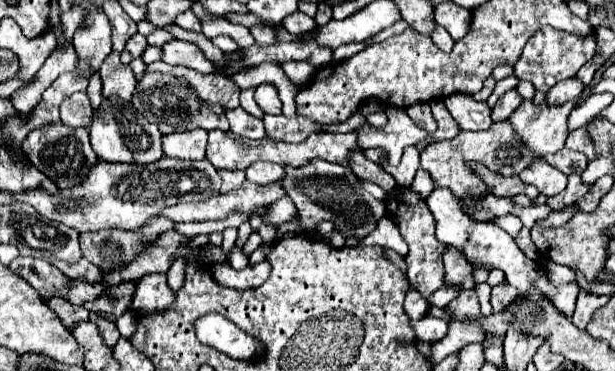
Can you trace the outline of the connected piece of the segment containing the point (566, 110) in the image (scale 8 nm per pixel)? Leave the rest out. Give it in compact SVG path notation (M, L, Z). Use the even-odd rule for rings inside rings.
M523 101L509 121L533 153L557 153L565 147L569 135L567 119L575 109L575 103L577 101L567 101L563 105L543 103L543 107L535 107L533 101Z

